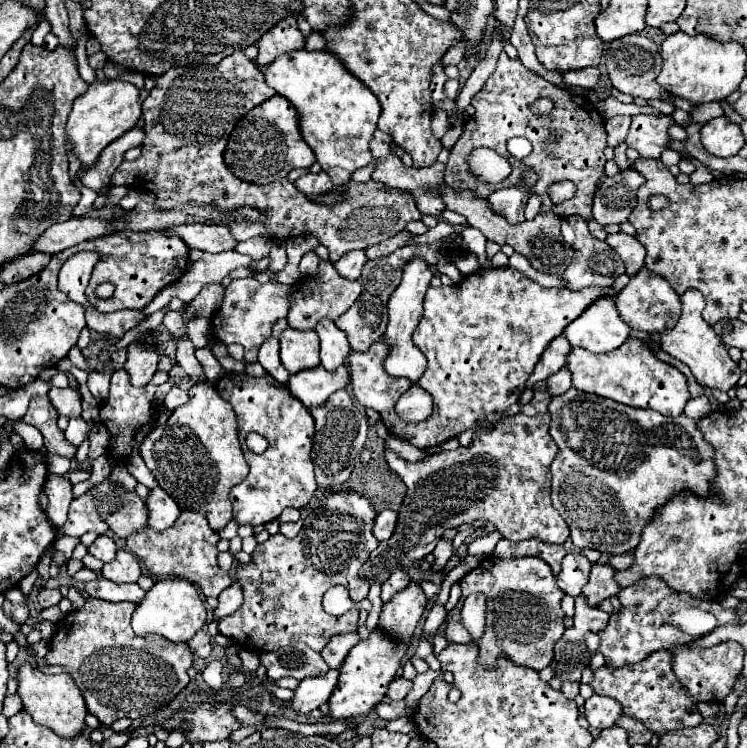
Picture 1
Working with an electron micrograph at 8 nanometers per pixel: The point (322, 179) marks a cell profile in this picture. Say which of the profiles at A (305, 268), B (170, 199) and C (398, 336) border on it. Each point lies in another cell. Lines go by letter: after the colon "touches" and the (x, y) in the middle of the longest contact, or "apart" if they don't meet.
A: apart
B: touches (301, 191)
C: apart

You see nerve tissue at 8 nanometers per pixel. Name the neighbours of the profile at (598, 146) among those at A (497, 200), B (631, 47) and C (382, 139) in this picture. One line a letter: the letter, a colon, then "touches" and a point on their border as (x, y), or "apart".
A: touches (503, 188)
B: apart
C: touches (443, 174)

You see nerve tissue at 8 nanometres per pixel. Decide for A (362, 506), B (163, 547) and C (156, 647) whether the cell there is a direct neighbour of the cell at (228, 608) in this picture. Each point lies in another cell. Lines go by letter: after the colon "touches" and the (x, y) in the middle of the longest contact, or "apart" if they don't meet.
A: touches (239, 605)
B: touches (223, 589)
C: apart

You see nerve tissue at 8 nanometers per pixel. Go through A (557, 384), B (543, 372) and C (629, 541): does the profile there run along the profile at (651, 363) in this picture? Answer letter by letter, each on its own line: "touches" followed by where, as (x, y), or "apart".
A: touches (571, 374)
B: touches (567, 356)
C: touches (625, 404)

